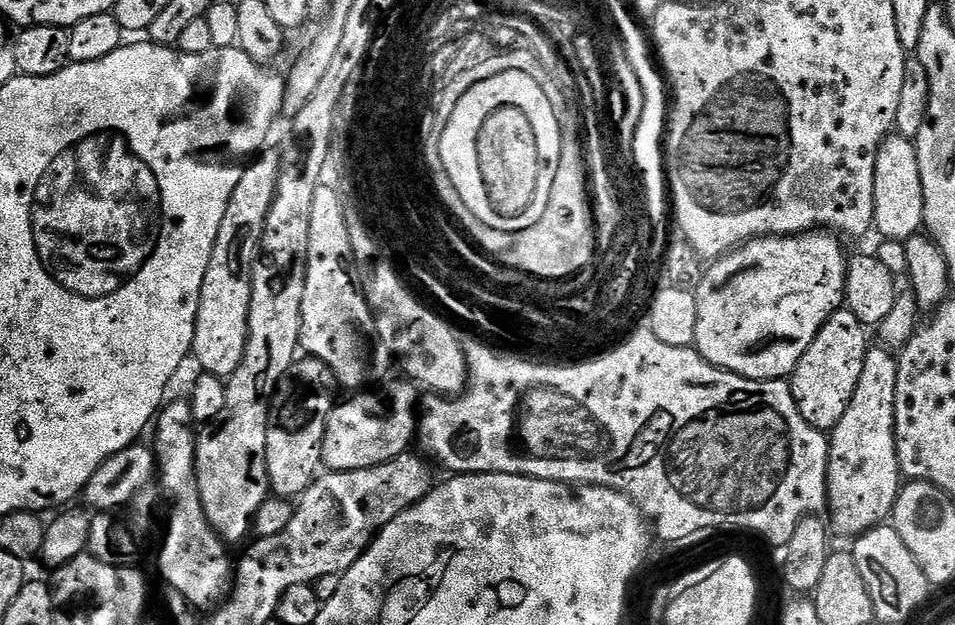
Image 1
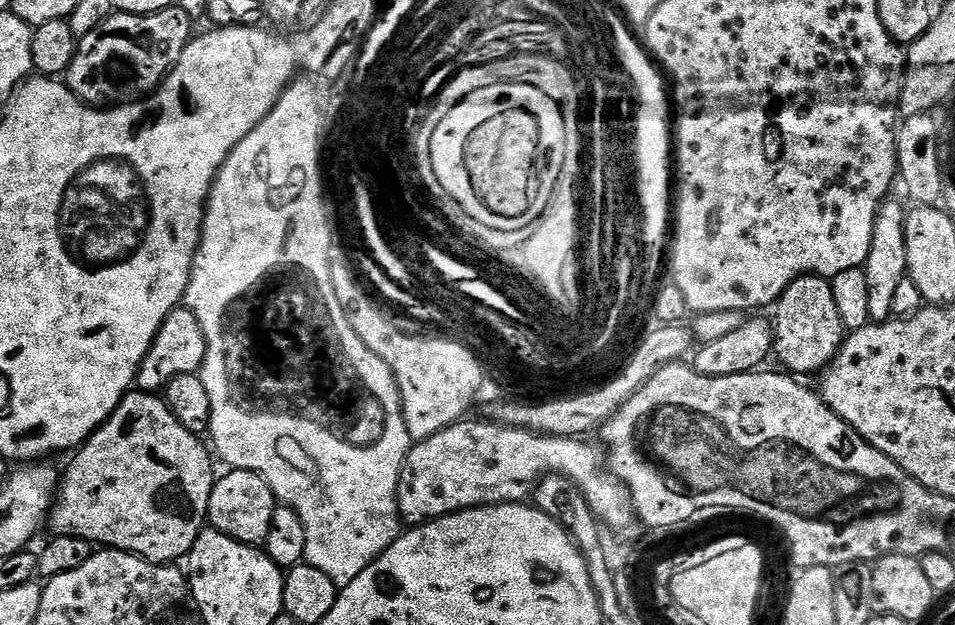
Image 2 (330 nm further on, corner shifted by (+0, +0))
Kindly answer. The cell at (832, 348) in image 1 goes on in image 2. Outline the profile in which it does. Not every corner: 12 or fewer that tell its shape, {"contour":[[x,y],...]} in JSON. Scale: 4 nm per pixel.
{"contour":[[799,276],[776,299],[775,359],[823,373],[846,335],[831,283]]}

